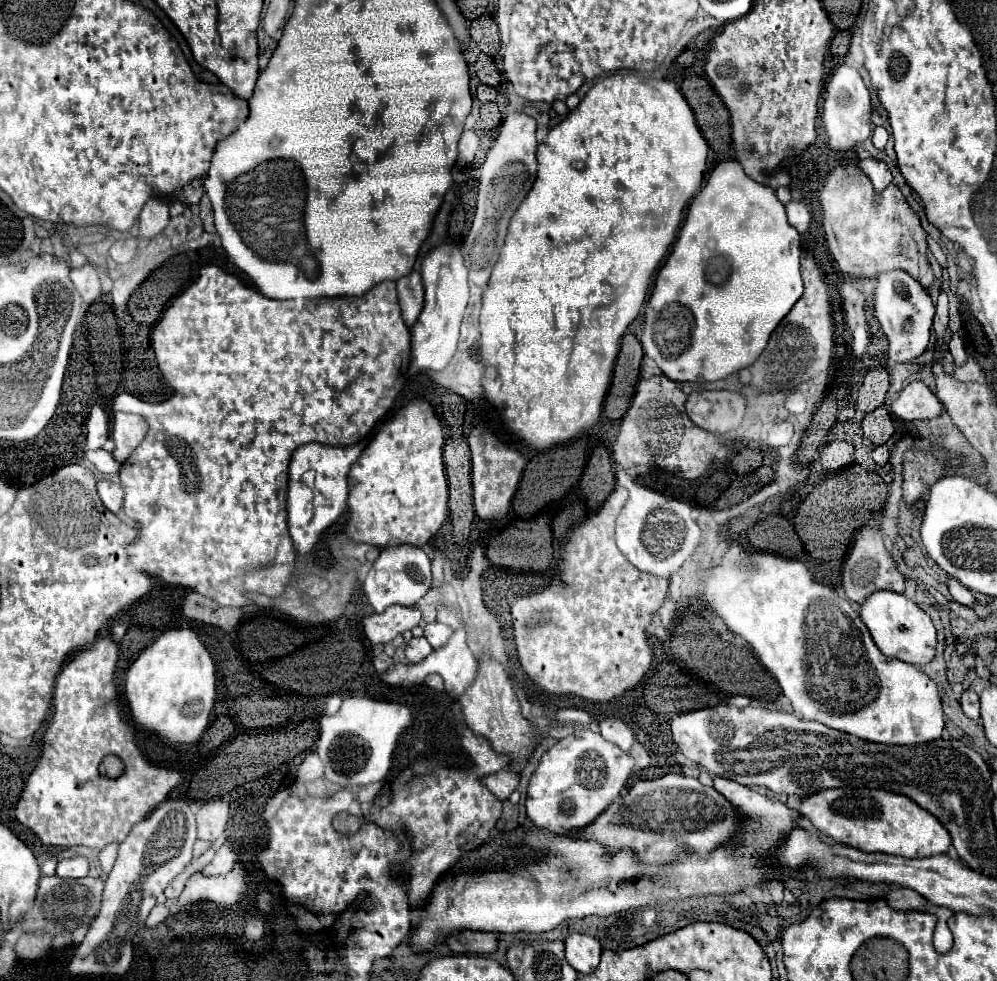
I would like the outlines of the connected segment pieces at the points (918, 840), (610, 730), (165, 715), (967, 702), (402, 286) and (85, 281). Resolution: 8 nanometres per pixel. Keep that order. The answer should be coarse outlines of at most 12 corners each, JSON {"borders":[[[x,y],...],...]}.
{"borders":[[[823,789],[797,811],[867,853],[947,853],[947,829],[909,797]],[[603,719],[601,735],[623,751],[635,741],[619,719]],[[169,629],[125,679],[131,713],[169,745],[207,729],[215,665]],[[963,691],[961,707],[969,718],[979,721],[979,695]],[[421,273],[397,279],[403,321],[411,327],[423,309]],[[89,263],[71,269],[71,281],[85,303],[101,293],[99,275]]]}

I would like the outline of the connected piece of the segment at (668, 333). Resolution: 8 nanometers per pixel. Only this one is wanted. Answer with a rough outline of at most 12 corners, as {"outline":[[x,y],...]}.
{"outline":[[719,161],[655,277],[671,381],[745,369],[803,295],[801,237]]}

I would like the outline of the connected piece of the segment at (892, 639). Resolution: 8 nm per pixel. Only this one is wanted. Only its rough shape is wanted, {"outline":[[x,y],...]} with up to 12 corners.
{"outline":[[875,591],[859,615],[883,655],[925,665],[933,621],[905,595]]}

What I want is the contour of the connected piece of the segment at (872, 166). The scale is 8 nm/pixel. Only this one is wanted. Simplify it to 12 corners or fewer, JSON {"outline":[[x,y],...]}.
{"outline":[[863,159],[859,167],[877,193],[891,183],[891,171],[879,159]]}

